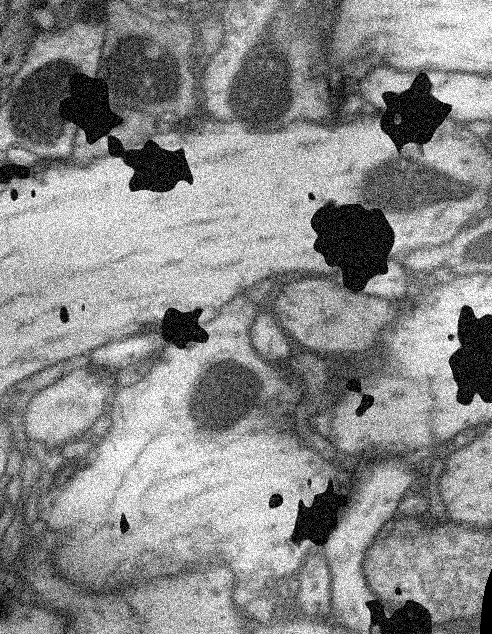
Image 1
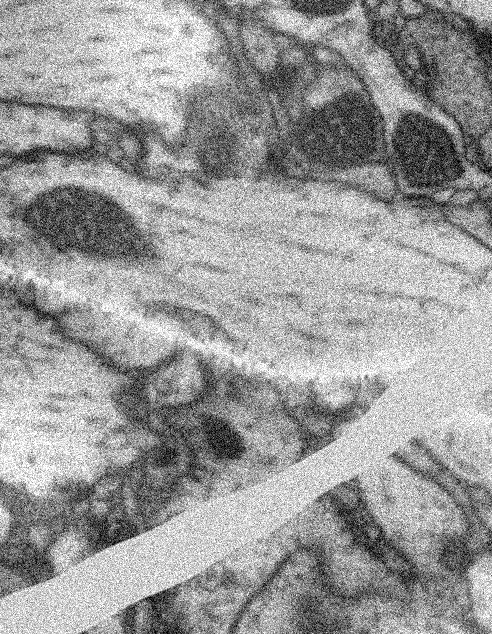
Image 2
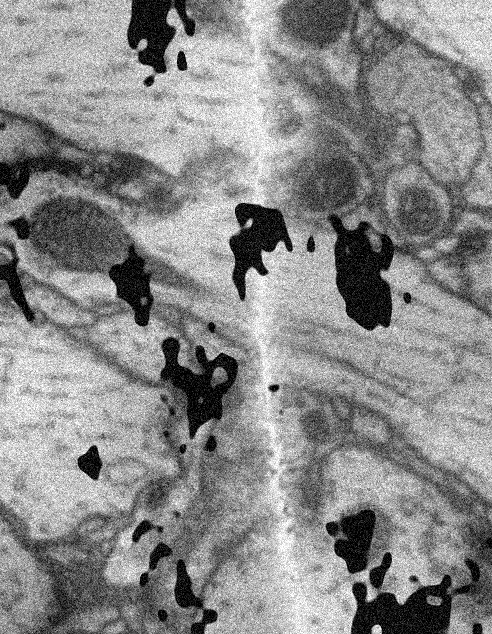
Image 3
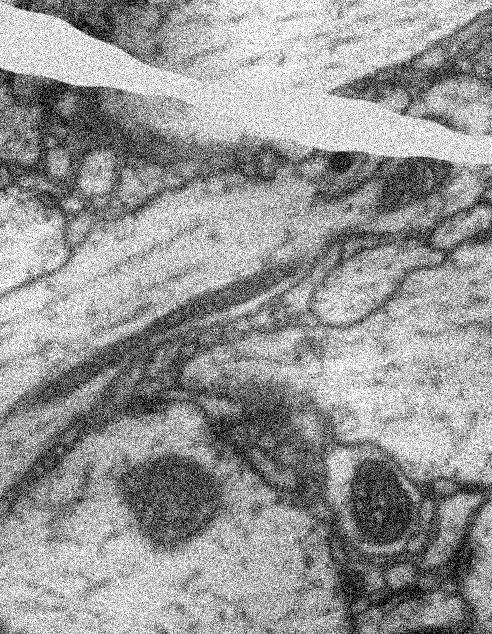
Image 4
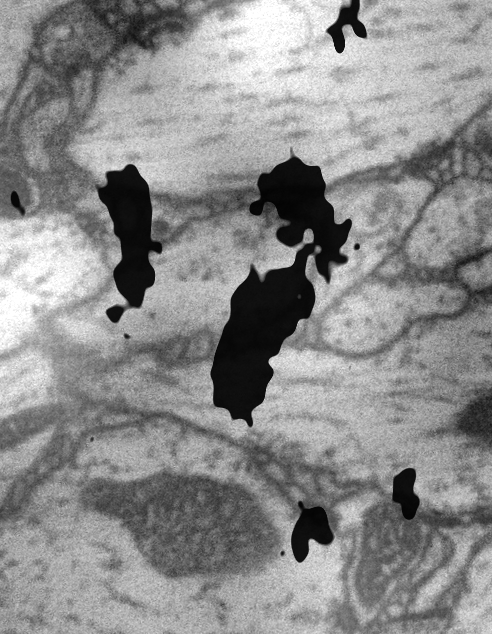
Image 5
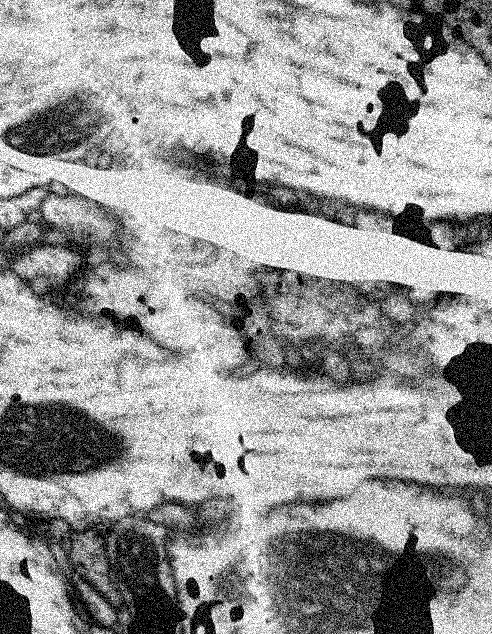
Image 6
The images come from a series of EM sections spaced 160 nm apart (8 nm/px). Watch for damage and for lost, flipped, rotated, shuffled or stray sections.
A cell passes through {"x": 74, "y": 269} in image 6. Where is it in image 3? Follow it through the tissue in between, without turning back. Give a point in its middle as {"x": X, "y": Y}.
{"x": 57, "y": 309}

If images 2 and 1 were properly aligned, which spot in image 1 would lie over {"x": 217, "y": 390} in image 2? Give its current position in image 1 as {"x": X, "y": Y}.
{"x": 223, "y": 354}

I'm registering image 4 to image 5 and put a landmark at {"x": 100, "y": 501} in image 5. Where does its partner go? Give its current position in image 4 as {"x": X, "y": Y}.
{"x": 84, "y": 487}

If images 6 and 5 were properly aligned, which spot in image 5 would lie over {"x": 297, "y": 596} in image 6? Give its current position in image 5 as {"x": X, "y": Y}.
{"x": 227, "y": 554}

